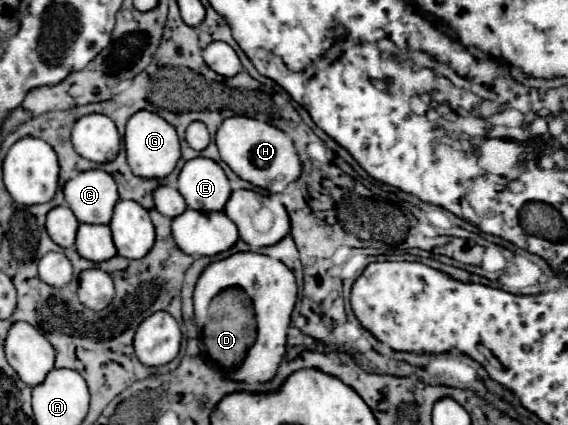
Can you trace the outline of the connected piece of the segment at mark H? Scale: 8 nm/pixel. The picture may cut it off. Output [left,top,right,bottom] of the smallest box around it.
[216,116,302,194]

